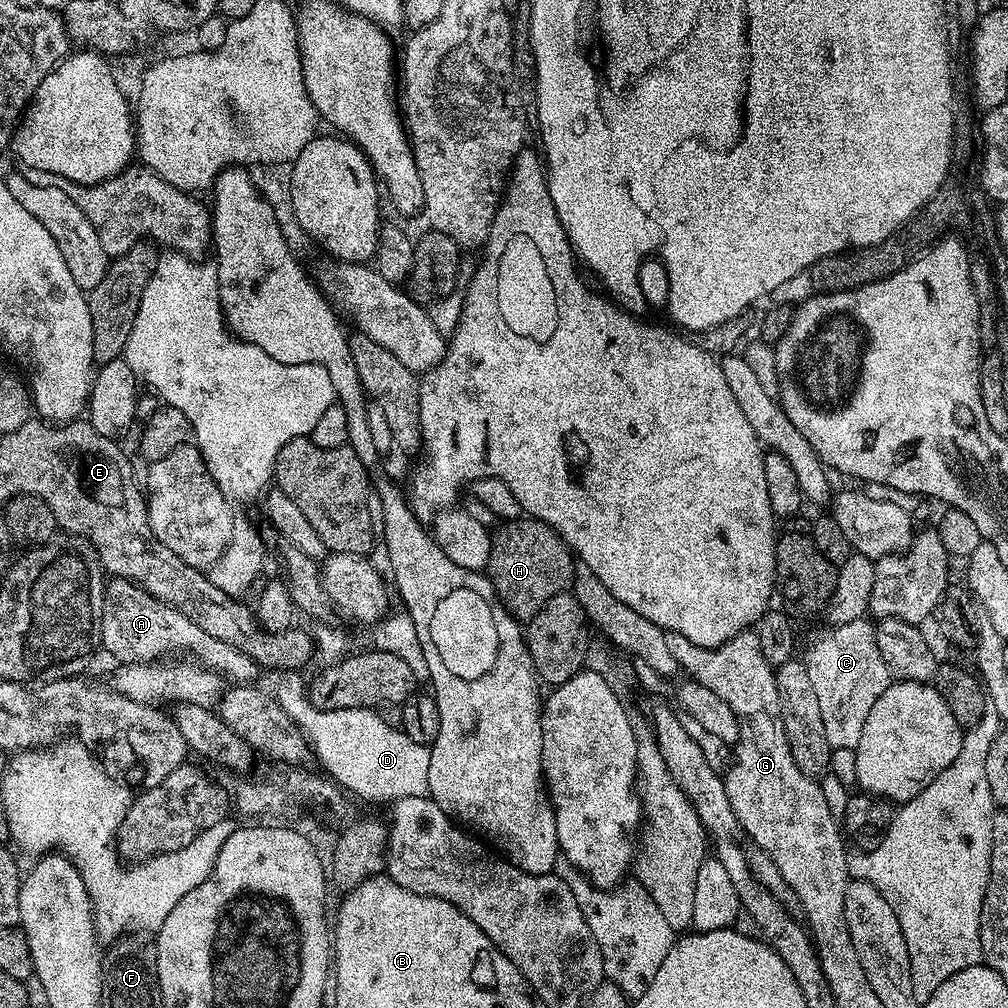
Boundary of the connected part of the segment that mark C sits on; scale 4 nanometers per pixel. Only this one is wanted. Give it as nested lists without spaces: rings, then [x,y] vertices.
[[[871,619],[837,624],[828,631],[832,632],[826,633],[806,655],[810,683],[818,697],[828,745],[833,750],[855,750],[874,702],[878,702],[888,688],[890,673],[886,662],[882,662],[882,654],[878,654],[876,629]]]

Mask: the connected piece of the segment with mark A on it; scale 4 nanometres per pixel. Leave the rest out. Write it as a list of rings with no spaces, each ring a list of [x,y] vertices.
[[[116,577],[109,579],[105,585],[98,640],[103,651],[105,648],[120,664],[150,664],[163,661],[165,657],[175,657],[172,656],[175,652],[193,652],[203,667],[219,674],[225,681],[232,680],[228,682],[240,686],[255,681],[252,679],[262,672],[260,665],[242,654],[242,650],[226,642],[218,642],[218,638],[210,638],[206,630],[194,626],[190,618],[154,598],[145,588]]]

